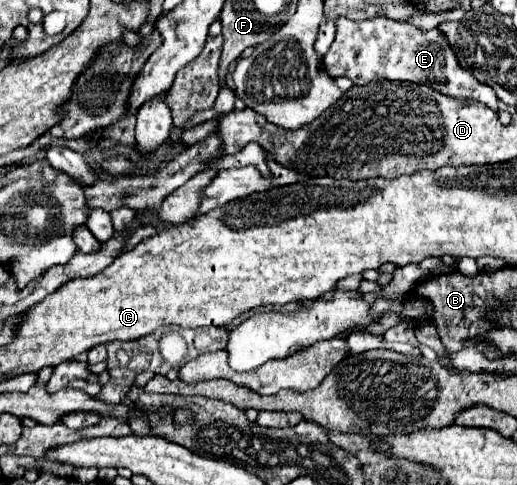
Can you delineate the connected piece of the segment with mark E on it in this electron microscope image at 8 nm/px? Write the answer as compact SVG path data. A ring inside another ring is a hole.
M375 17L369 21L337 19L337 35L323 57L323 65L331 77L347 77L355 85L367 85L371 81L409 81L429 85L447 97L473 99L499 111L495 91L459 67L455 53L451 53L447 41L439 37L437 29L419 31L409 23L391 21L387 17Z

